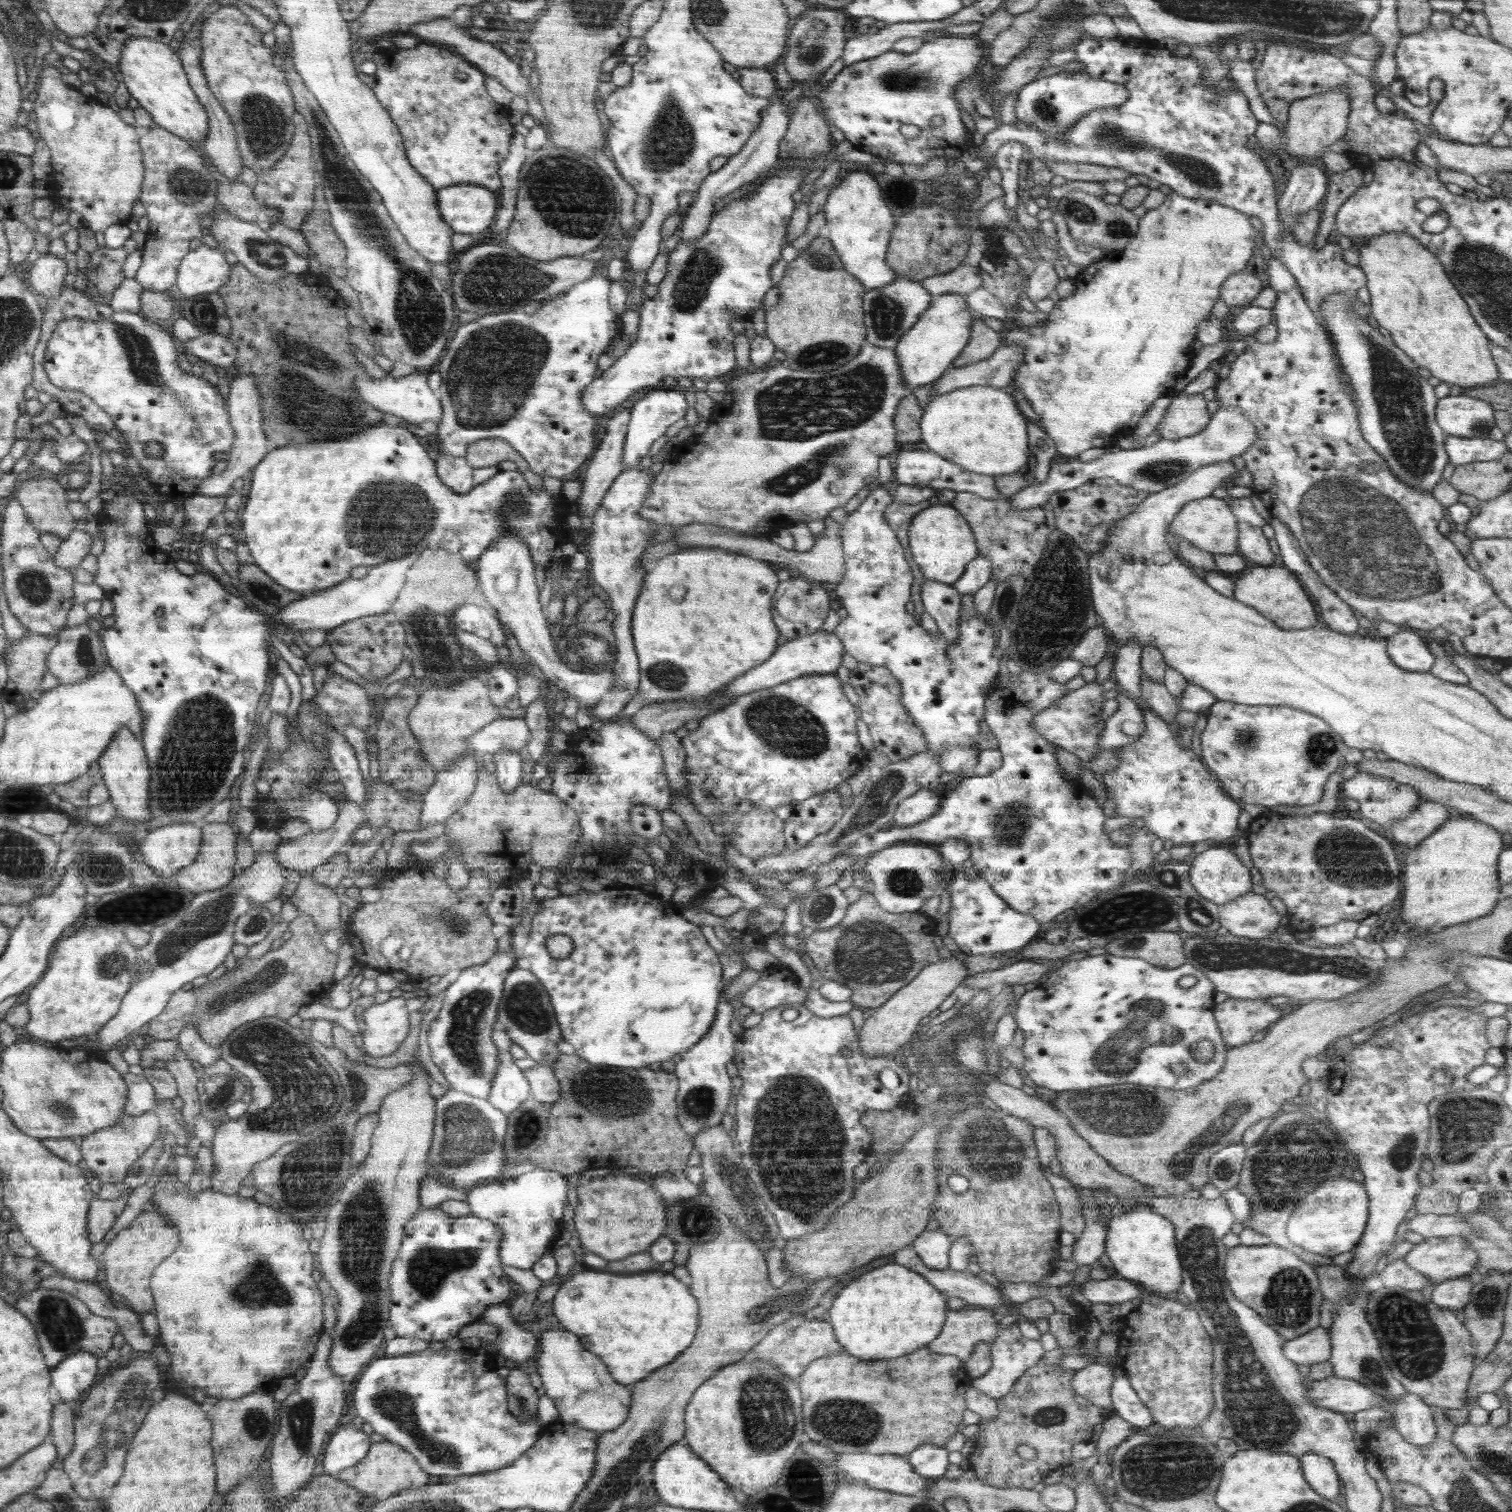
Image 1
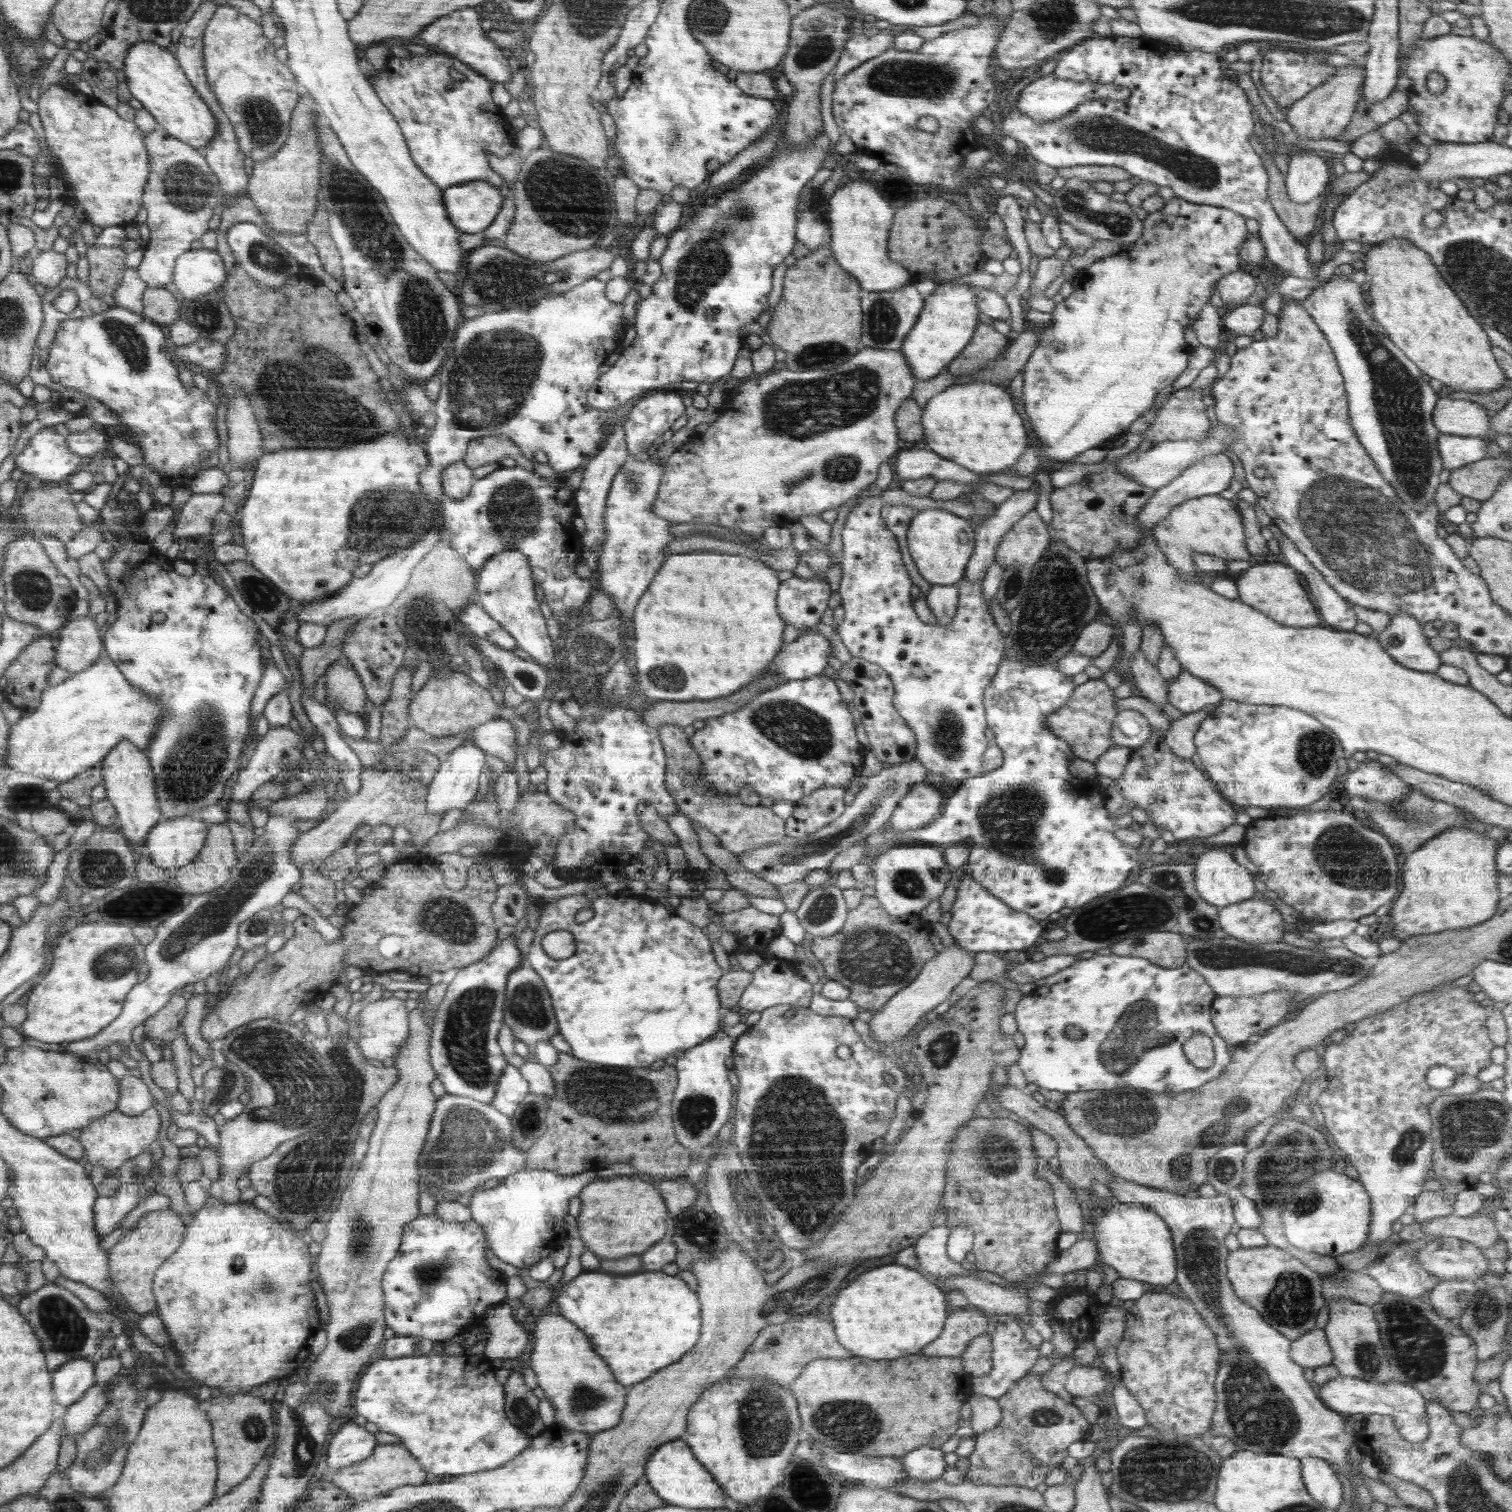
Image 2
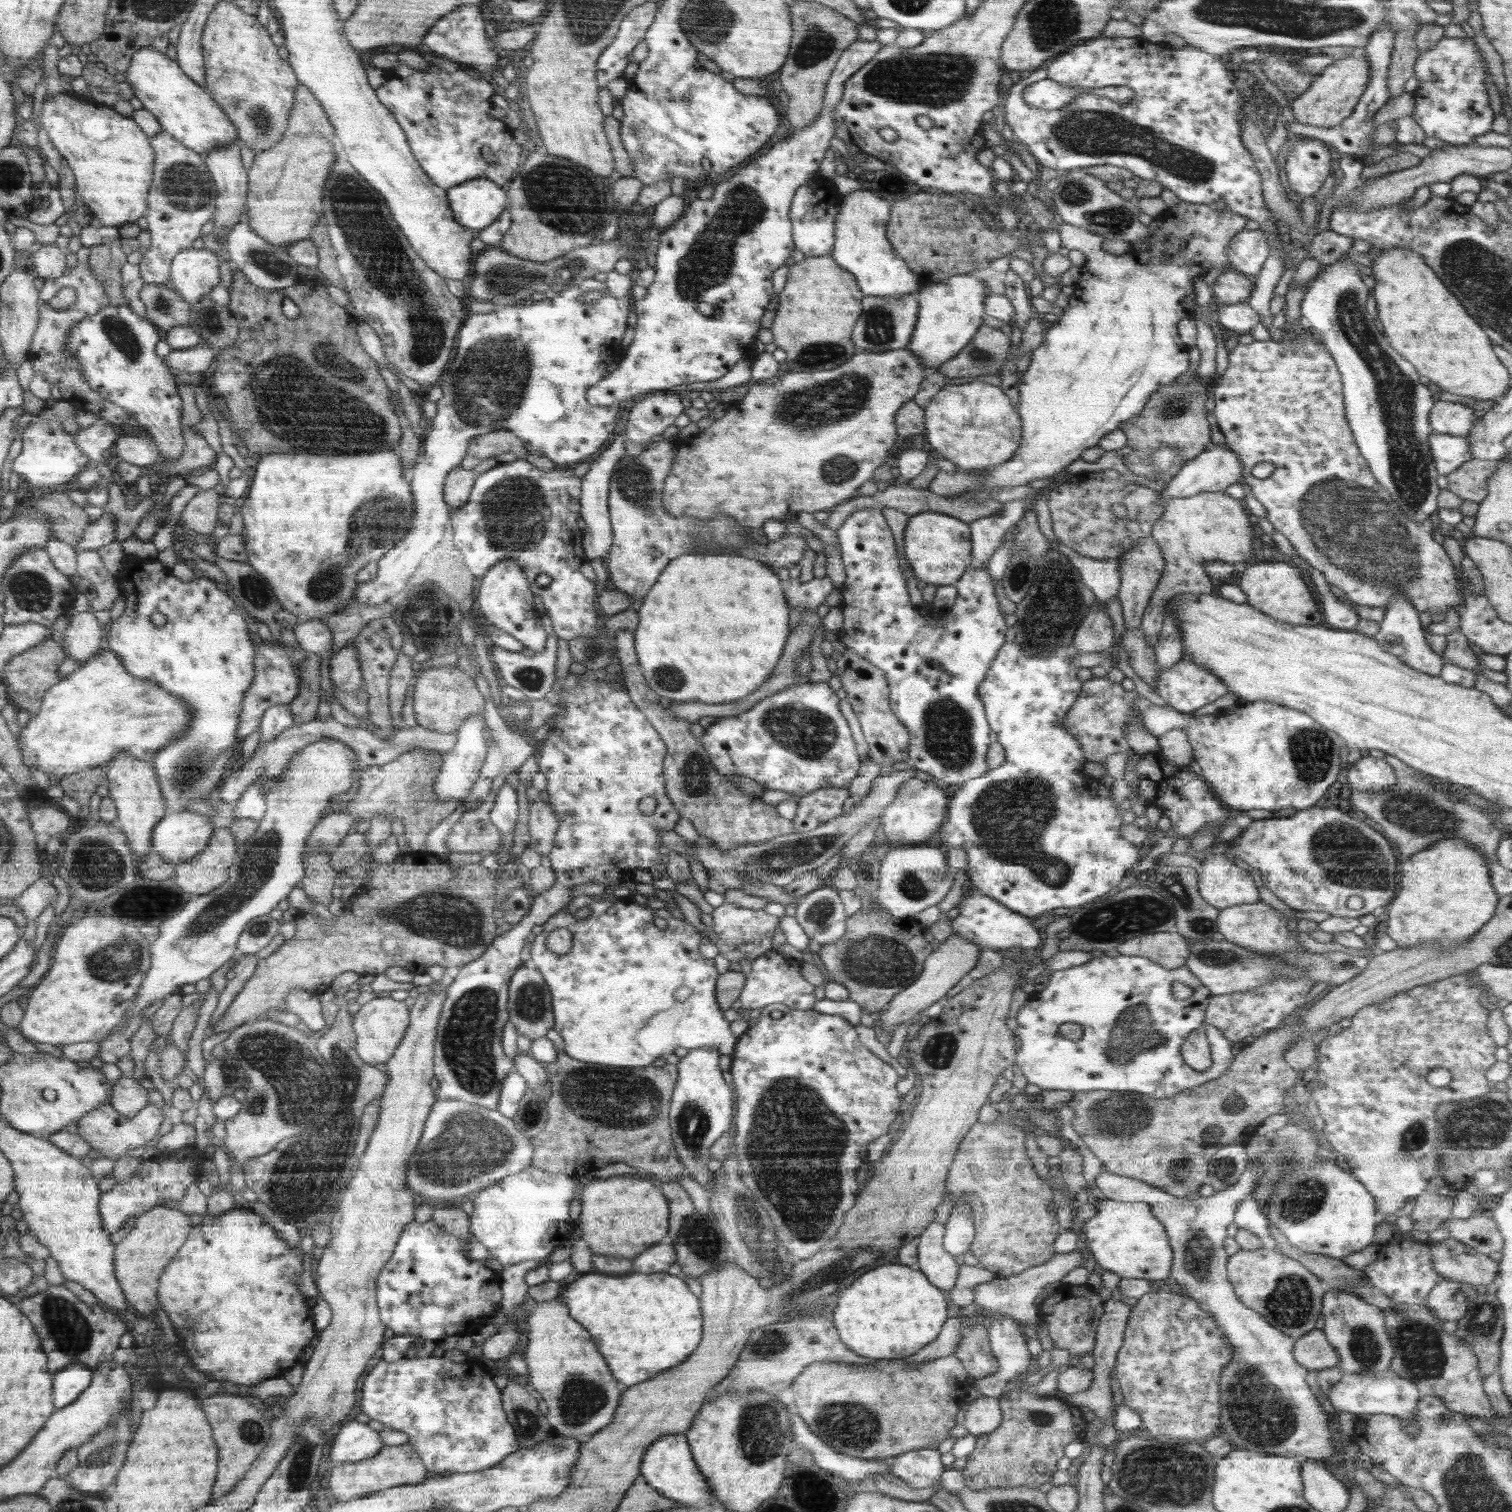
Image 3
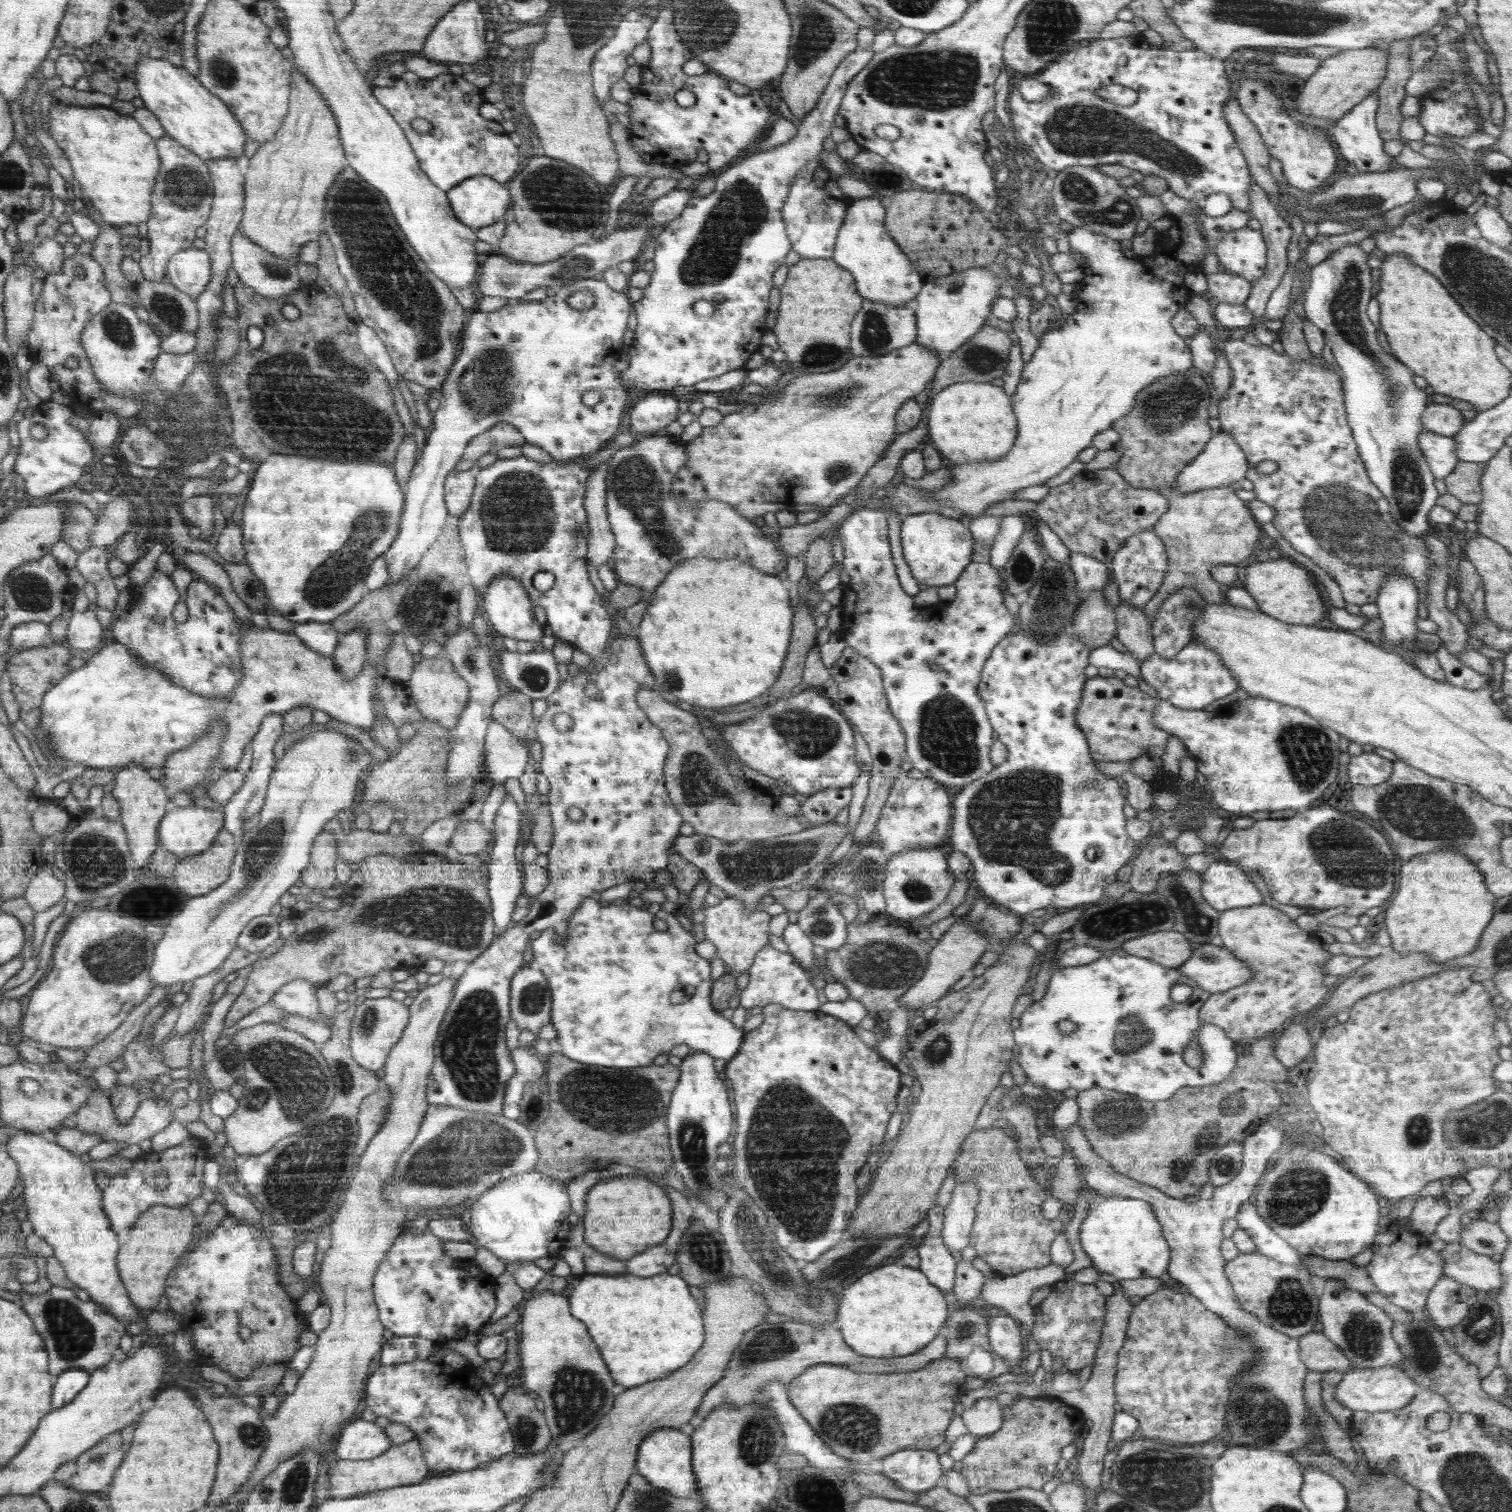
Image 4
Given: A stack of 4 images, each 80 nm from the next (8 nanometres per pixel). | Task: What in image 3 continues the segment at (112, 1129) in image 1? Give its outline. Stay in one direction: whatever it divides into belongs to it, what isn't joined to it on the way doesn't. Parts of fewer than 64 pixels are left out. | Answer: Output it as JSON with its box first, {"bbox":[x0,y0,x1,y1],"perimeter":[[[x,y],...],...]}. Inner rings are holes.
{"bbox":[78,1103,167,1158],"perimeter":[[[154,1103],[147,1104],[136,1116],[132,1118],[118,1114],[112,1105],[101,1106],[96,1110],[91,1110],[78,1121],[78,1133],[81,1138],[91,1146],[92,1150],[97,1150],[104,1158],[122,1158],[130,1150],[140,1146],[148,1146],[158,1137],[160,1124],[167,1109],[156,1108]]]}

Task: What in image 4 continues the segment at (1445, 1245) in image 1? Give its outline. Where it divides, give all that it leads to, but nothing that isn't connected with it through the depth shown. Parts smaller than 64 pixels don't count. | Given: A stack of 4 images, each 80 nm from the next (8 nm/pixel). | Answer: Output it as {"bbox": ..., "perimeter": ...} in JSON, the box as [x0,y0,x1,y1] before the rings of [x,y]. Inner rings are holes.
{"bbox":[1439,1242,1502,1292],"perimeter":[[[1448,1242],[1439,1253],[1446,1262],[1442,1268],[1444,1276],[1471,1286],[1477,1291],[1497,1292],[1502,1286],[1499,1263],[1494,1262],[1491,1256],[1472,1252],[1458,1242]]]}

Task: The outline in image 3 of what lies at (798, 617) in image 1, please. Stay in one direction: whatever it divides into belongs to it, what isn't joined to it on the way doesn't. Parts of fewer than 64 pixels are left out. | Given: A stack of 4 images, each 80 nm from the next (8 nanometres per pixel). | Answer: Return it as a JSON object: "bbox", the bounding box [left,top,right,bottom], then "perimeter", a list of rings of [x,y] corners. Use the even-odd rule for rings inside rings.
{"bbox":[785,577,834,612],"perimeter":[[[814,577],[812,580],[802,583],[799,579],[788,581],[785,592],[786,602],[790,608],[796,610],[809,610],[817,612],[821,604],[825,604],[828,595],[833,591],[834,585],[830,577]]]}

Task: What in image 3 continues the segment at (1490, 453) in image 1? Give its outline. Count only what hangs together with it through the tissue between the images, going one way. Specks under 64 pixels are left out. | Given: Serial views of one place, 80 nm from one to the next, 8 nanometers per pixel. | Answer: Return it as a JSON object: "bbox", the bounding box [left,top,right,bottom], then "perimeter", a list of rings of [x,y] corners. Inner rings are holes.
{"bbox":[1427,432,1473,476],"perimeter":[[[1433,432],[1427,441],[1440,476],[1454,472],[1461,464],[1473,459],[1466,437]]]}

